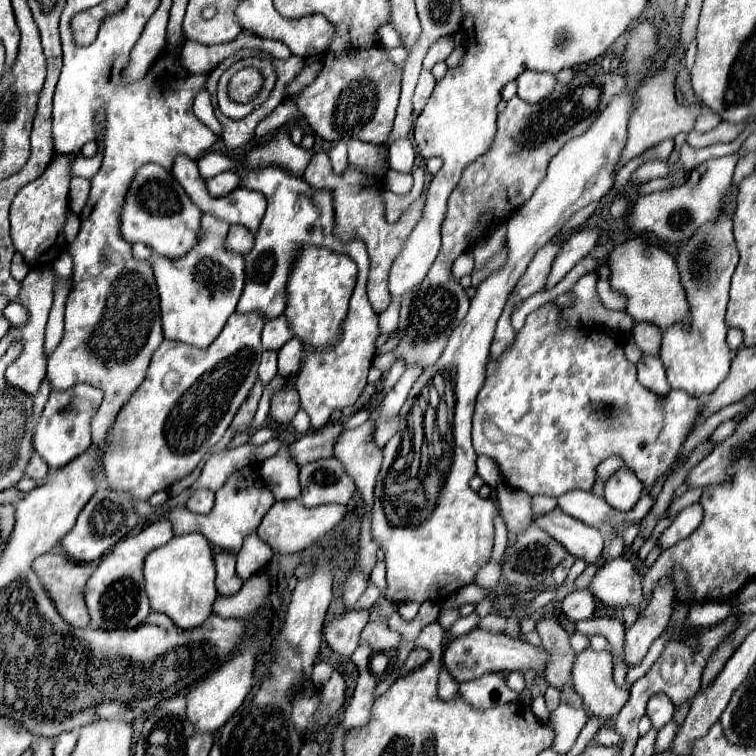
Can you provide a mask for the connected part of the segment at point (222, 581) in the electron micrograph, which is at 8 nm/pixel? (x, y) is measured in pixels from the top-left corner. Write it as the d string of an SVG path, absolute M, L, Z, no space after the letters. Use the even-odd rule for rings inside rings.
M220 551L216 553L214 557L216 561L216 587L218 587L218 593L220 595L234 595L240 591L242 587L242 579L238 577L236 573L236 555L234 553L226 553L226 551Z

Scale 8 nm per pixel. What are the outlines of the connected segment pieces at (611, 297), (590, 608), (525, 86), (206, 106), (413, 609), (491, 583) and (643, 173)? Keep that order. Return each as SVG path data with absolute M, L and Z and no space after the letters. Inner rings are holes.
M606 279L598 281L598 293L600 293L600 301L604 301L604 307L608 307L608 309L624 309L626 297L620 291L614 291Z
M580 589L580 591L574 591L570 593L564 601L562 601L562 613L572 619L574 623L576 621L582 621L582 619L592 619L594 617L594 597L590 591L586 589Z
M524 71L518 77L518 97L522 97L528 103L540 103L546 99L556 85L556 79L552 73L538 73L538 71Z
M202 89L202 91L196 95L196 99L194 99L194 113L196 113L196 117L198 117L204 125L208 125L218 137L222 137L222 125L218 123L216 115L214 115L214 109L212 109L212 103L210 103L210 95L208 95L206 89Z
M414 601L400 603L400 605L398 605L398 613L400 613L402 619L406 619L406 621L412 621L412 619L416 617L418 609L420 609L420 603L414 603Z
M490 561L488 565L484 565L484 569L480 569L480 573L478 573L474 583L478 583L480 587L492 591L492 589L496 589L498 579L500 579L500 567L494 561Z
M660 161L646 162L633 174L631 181L641 185L655 178L667 177L671 173L666 163Z

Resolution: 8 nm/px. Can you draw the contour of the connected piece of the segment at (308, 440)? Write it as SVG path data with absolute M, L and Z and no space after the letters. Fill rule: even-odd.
M340 423L336 425L326 425L324 429L318 431L310 431L304 437L300 437L298 441L290 443L290 457L296 461L296 465L304 465L304 463L312 463L316 459L324 459L332 455L332 445L336 441L336 437L340 435L340 429L344 429Z

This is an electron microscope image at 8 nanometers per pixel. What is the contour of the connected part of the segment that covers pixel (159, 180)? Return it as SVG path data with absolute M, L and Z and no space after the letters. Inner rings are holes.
M144 165L134 177L122 209L122 237L130 243L146 243L158 255L176 259L184 257L202 237L202 211L188 199L182 203L184 213L178 213L178 181L176 181L176 215L164 215L164 171L160 165Z

